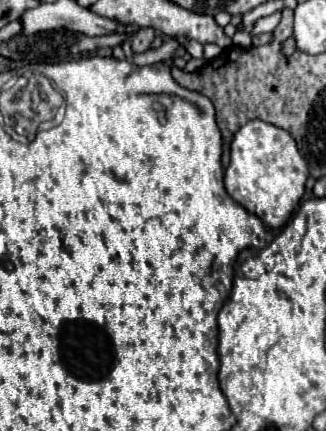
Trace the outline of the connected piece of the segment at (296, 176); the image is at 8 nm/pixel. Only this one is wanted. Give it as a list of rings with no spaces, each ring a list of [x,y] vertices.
[[[252,119],[242,125],[230,145],[230,165],[224,173],[224,185],[228,195],[258,215],[266,225],[278,229],[284,227],[292,211],[304,195],[304,183],[308,177],[308,163],[300,155],[292,135],[272,123]]]

